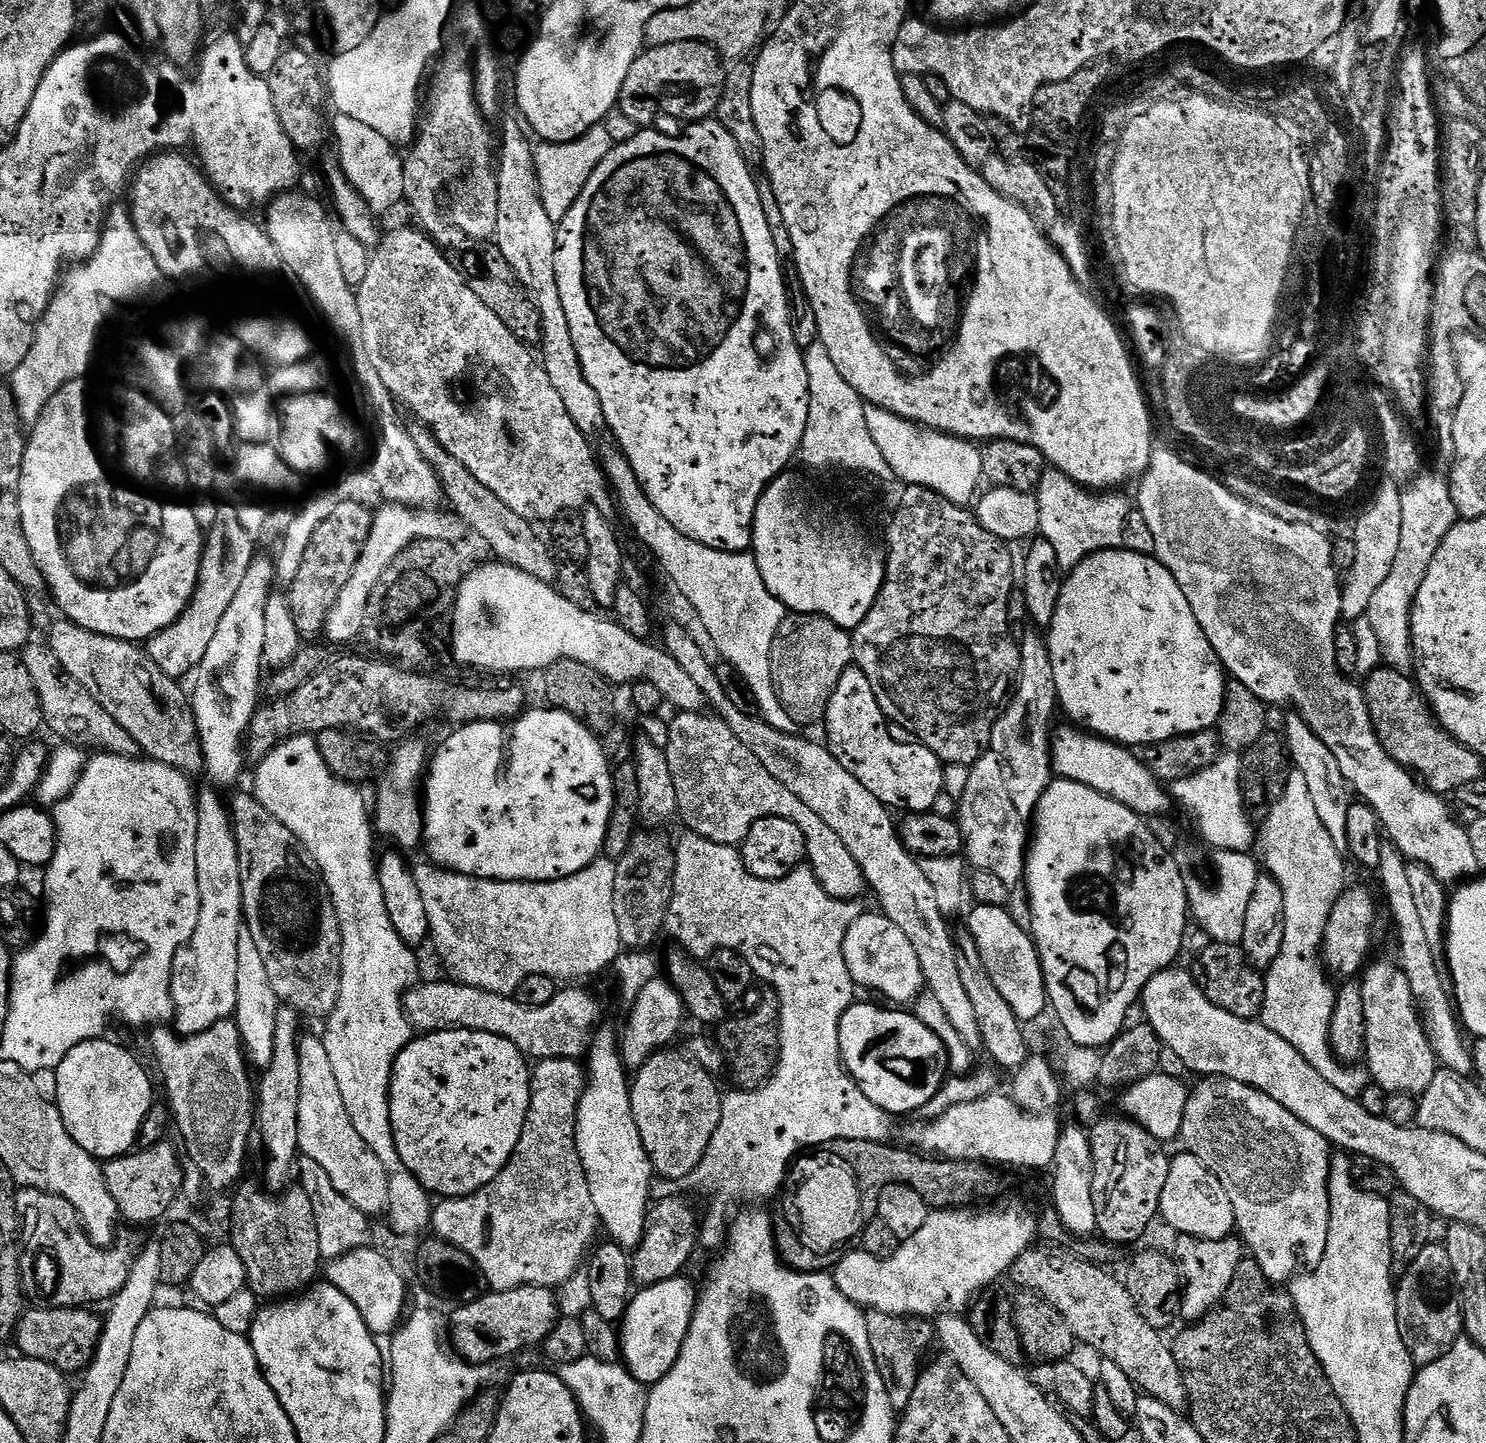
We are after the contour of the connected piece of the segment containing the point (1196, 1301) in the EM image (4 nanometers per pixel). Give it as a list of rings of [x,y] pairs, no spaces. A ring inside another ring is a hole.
[[[1177,1235],[1174,1259],[1180,1275],[1179,1319],[1195,1322],[1207,1316],[1213,1308],[1218,1308],[1223,1296],[1230,1288],[1240,1261],[1246,1256],[1246,1248],[1235,1235],[1211,1240],[1197,1236]]]

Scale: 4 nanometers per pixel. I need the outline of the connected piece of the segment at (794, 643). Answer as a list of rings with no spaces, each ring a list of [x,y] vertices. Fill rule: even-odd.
[[[792,614],[784,619],[772,647],[772,681],[786,714],[794,718],[796,725],[819,725],[823,721],[830,706],[830,698],[834,698],[838,686],[845,679],[844,671],[847,670],[848,664],[850,668],[852,663],[852,638],[849,629],[839,628],[824,616]]]

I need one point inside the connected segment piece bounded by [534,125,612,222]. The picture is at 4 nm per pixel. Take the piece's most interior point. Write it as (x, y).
(562, 170)

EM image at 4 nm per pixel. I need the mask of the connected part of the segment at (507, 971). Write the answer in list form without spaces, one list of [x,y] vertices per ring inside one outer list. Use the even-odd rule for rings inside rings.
[[[598,858],[586,870],[578,870],[578,874],[570,874],[561,880],[479,880],[476,876],[464,876],[461,872],[449,872],[439,864],[423,862],[412,868],[414,882],[418,882],[418,891],[422,893],[422,903],[426,906],[428,919],[428,934],[430,944],[436,947],[440,960],[449,977],[455,983],[474,986],[478,990],[490,990],[499,996],[512,996],[534,974],[550,976],[557,982],[580,982],[583,976],[596,976],[599,972],[606,973],[613,967],[616,959],[622,953],[622,945],[618,934],[618,923],[614,916],[614,880],[616,863],[615,859]]]

